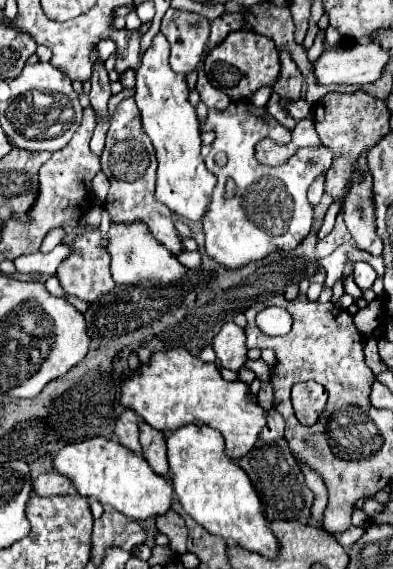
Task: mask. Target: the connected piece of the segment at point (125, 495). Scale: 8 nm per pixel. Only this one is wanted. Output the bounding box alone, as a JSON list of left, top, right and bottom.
[52,437,174,519]

